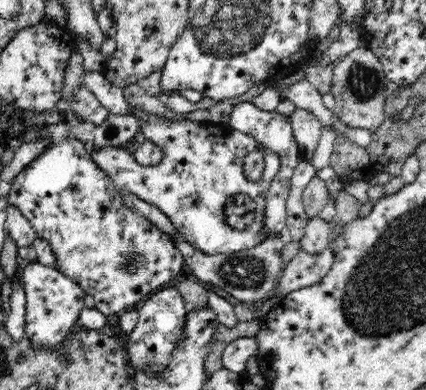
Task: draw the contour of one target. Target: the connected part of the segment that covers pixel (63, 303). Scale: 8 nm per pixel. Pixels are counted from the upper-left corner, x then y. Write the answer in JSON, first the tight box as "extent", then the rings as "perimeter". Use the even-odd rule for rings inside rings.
{"extent":[19,259,82,351],"perimeter":[[[37,259],[21,271],[19,282],[26,299],[25,332],[30,345],[38,351],[57,349],[74,329],[82,311],[82,295],[75,281],[60,270],[43,265]]]}

